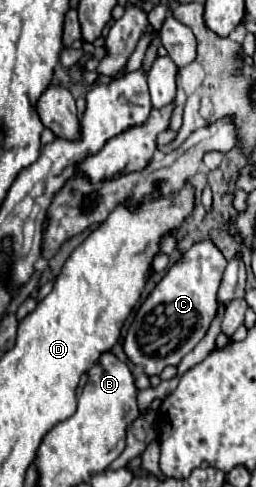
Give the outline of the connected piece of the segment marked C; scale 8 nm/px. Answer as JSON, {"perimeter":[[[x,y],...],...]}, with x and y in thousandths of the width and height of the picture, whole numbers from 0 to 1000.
{"perimeter":[[[824,493],[746,505],[707,534],[660,550],[637,575],[605,587],[582,612],[535,637],[480,715],[520,747],[551,747],[574,772],[629,768],[645,752],[691,752],[707,735],[746,723],[816,678],[848,645],[848,600],[879,559],[887,534]]]}

